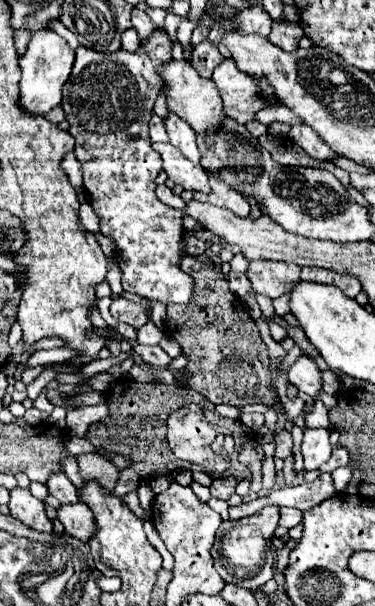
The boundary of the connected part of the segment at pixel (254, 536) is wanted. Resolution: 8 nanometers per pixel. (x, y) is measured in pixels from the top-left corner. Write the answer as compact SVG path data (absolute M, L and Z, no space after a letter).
M273 504L249 518L241 518L237 522L227 520L219 526L211 556L215 562L215 570L221 574L221 578L227 580L227 584L235 584L247 590L257 590L273 578L271 538L273 538L277 520L279 520L279 506Z

